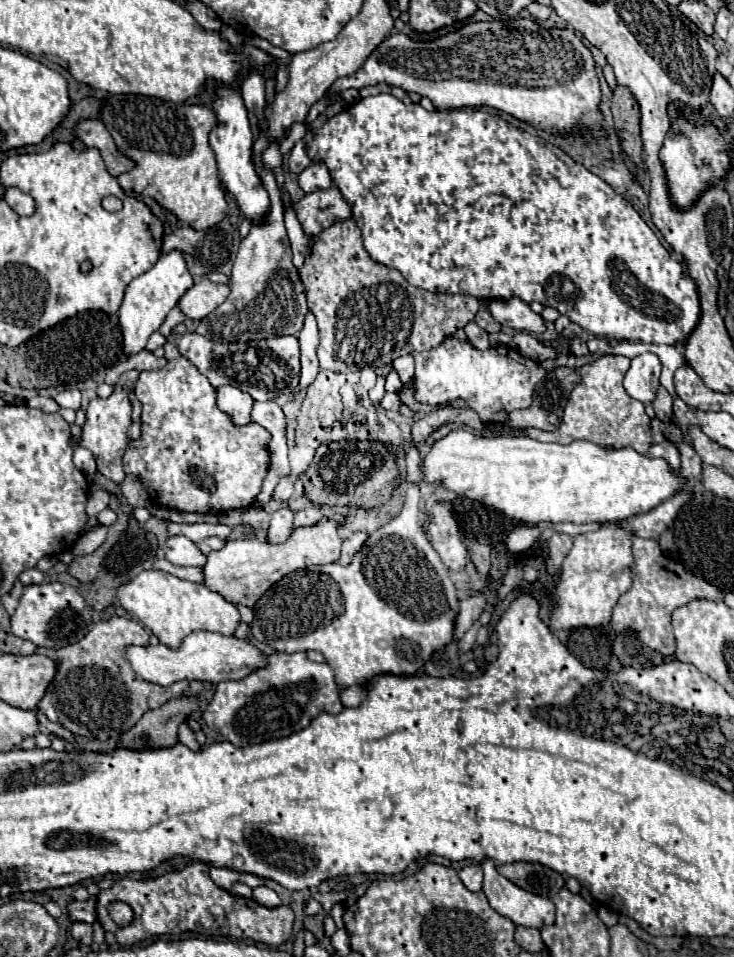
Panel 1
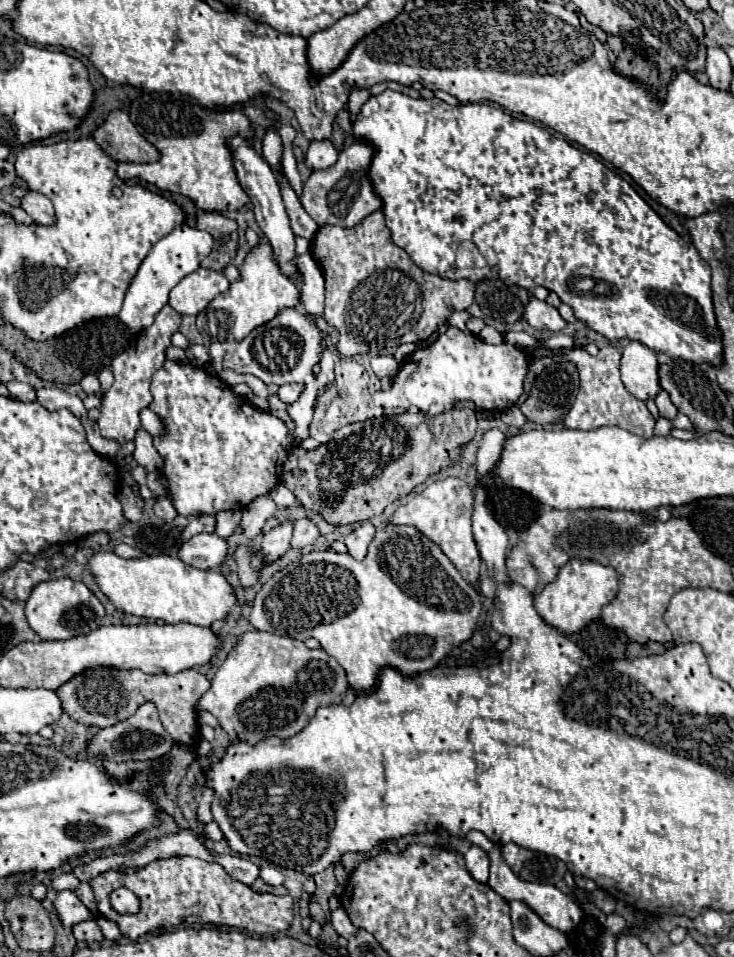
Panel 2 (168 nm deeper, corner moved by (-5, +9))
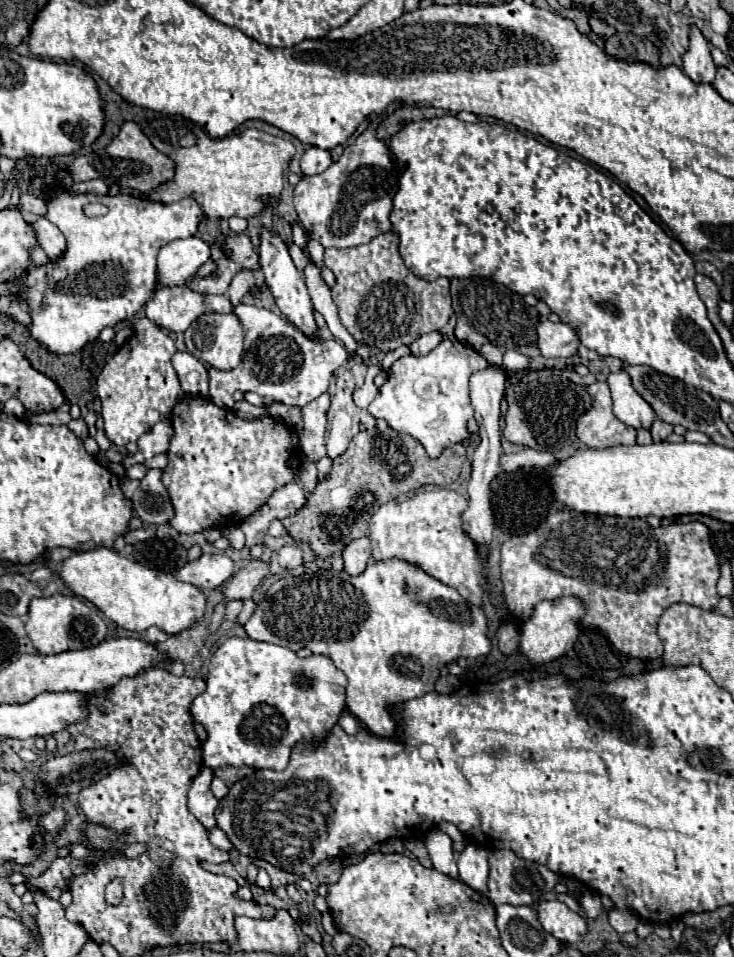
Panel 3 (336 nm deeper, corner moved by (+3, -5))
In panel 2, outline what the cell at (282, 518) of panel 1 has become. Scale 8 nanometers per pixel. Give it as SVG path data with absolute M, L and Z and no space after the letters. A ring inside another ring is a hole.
M286 518L276 528L272 528L268 534L264 534L262 552L266 554L266 564L272 564L274 560L282 558L290 550L292 530L294 530L294 520Z

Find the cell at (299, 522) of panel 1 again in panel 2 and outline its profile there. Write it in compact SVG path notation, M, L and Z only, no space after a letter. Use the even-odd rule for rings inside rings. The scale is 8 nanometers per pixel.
M300 518L296 520L294 526L294 536L292 536L292 548L296 550L304 550L308 546L312 546L320 536L320 530L316 526L316 522L312 518Z

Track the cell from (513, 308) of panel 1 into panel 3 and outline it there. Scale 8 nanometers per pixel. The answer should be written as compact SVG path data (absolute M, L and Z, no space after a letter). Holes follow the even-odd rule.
M550 320L538 324L538 348L544 358L570 358L578 352L578 346L578 334L570 324Z

